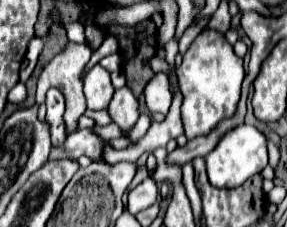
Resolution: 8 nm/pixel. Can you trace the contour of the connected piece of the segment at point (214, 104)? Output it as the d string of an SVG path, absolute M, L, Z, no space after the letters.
M204 29L184 53L182 65L176 69L178 89L182 93L182 125L184 135L194 139L196 135L210 133L222 119L232 117L240 99L240 85L244 81L244 63L226 41L224 33Z

